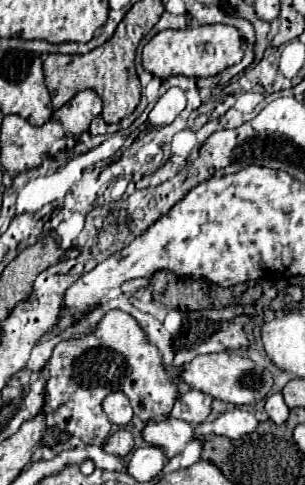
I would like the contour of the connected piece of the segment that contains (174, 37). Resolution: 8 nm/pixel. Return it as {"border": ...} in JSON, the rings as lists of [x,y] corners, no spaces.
{"border":[[[227,24],[189,26],[185,30],[161,30],[143,48],[143,68],[165,80],[169,76],[215,76],[221,70],[241,62],[245,42],[237,28]]]}

